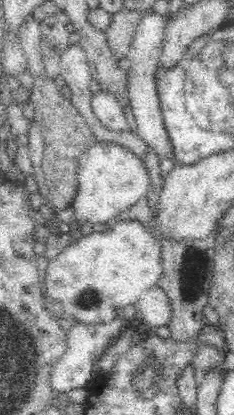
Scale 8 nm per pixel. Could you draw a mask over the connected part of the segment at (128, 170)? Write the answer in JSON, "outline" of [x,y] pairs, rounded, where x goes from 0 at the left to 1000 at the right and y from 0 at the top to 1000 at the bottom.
{"outline":[[[406,342],[385,349],[333,386],[333,431],[342,448],[308,492],[325,504],[333,540],[350,530],[393,540],[453,540],[598,477],[615,477],[645,446],[641,417],[611,378],[573,366],[564,354],[504,342]]]}

